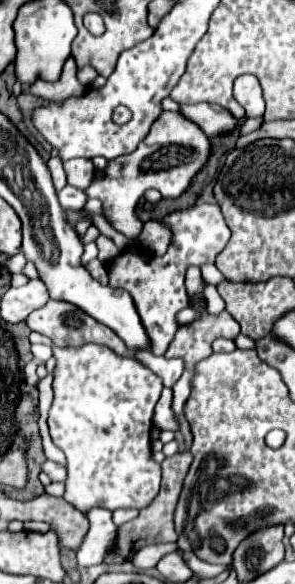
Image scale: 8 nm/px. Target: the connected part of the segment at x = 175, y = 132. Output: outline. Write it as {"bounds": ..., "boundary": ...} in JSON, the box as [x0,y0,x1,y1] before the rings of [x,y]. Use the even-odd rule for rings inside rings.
{"bounds":[85,112,211,240],"boundary":[[[163,112],[151,126],[147,138],[137,146],[137,150],[111,160],[103,180],[91,182],[91,186],[85,188],[85,194],[87,198],[99,198],[103,202],[105,218],[109,224],[117,232],[135,240],[143,227],[143,222],[136,215],[137,202],[143,192],[147,188],[157,188],[163,198],[179,198],[209,162],[209,156],[211,140],[203,134],[203,130],[199,130],[199,126],[195,126],[195,122],[183,118],[179,112]],[[159,150],[171,150],[171,156],[155,156]]]}

